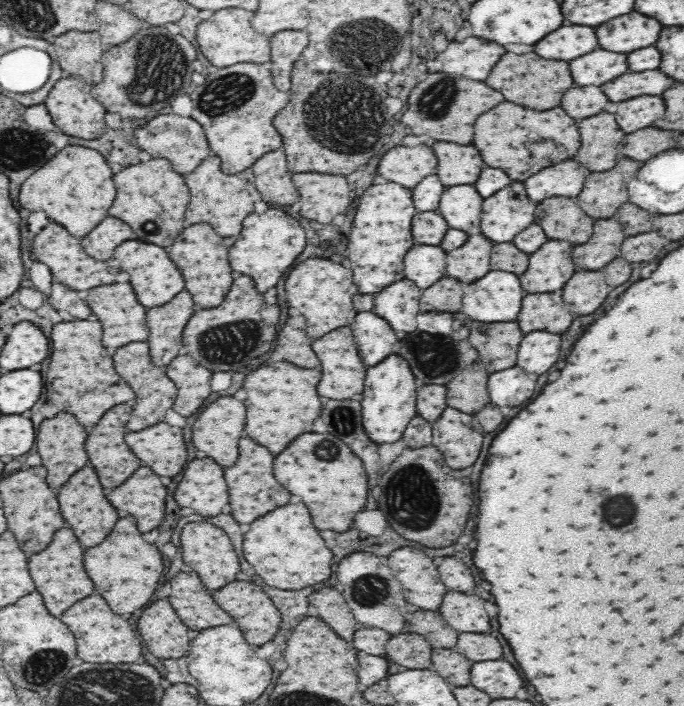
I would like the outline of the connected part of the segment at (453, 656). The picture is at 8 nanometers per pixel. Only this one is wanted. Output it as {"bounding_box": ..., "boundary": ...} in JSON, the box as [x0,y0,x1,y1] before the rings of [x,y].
{"bounding_box":[431,648,472,687],"boundary":[[[432,648],[431,666],[444,677],[452,687],[470,685],[470,668],[472,662],[458,651],[450,648]]]}

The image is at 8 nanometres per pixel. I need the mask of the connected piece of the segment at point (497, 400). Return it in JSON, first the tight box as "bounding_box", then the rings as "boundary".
{"bounding_box":[487,366,536,406],"boundary":[[[518,366],[490,373],[487,380],[489,398],[498,406],[520,406],[534,396],[536,378],[536,374],[528,374]]]}

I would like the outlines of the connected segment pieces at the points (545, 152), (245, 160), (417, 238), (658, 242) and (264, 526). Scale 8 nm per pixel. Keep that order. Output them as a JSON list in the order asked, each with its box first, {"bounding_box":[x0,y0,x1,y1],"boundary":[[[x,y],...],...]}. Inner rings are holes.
[{"bounding_box":[474,102,580,180],"boundary":[[[502,102],[478,118],[478,124],[474,126],[474,146],[480,150],[488,166],[502,168],[512,180],[528,180],[530,176],[534,176],[534,172],[554,166],[556,162],[562,162],[566,158],[572,158],[580,148],[580,136],[576,120],[570,118],[562,108],[542,112],[522,108],[512,102]]]},{"bounding_box":[192,61,290,174],"boundary":[[[253,61],[219,68],[214,74],[206,76],[206,84],[198,86],[192,92],[192,102],[194,102],[192,118],[202,124],[204,132],[208,136],[210,150],[214,150],[214,154],[218,154],[222,158],[222,172],[226,172],[226,174],[242,172],[242,170],[250,168],[262,154],[272,152],[282,146],[282,138],[280,138],[278,130],[272,126],[272,118],[288,104],[288,96],[290,96],[289,91],[282,92],[274,86],[269,64],[258,64]]]},{"bounding_box":[411,210,448,245],"boundary":[[[437,210],[417,212],[411,230],[414,244],[439,245],[448,229],[448,223]]]},{"bounding_box":[622,232,668,262],"boundary":[[[646,232],[646,234],[640,234],[640,236],[632,236],[632,238],[624,240],[624,244],[622,244],[622,258],[626,258],[628,262],[654,260],[662,252],[666,242],[668,240],[658,236],[656,232]]]},{"bounding_box":[244,502,332,590],"boundary":[[[302,502],[276,508],[250,524],[250,532],[244,534],[244,556],[268,586],[280,590],[300,590],[324,582],[332,574],[332,552],[326,550],[326,544],[312,526],[310,512]]]}]

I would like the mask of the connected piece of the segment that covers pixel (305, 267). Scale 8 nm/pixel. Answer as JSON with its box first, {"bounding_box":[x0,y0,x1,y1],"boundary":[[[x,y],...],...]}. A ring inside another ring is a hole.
{"bounding_box":[286,258,356,340],"boundary":[[[310,258],[296,264],[294,270],[288,272],[286,294],[288,294],[290,306],[300,310],[302,316],[306,316],[306,332],[310,338],[316,340],[348,324],[348,316],[352,312],[352,296],[356,294],[356,286],[352,282],[352,270],[346,270],[340,264],[332,264],[330,260]],[[346,280],[348,280],[348,290],[338,290],[340,288],[338,284],[346,288]]]}

